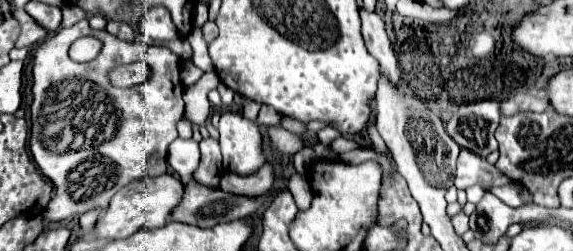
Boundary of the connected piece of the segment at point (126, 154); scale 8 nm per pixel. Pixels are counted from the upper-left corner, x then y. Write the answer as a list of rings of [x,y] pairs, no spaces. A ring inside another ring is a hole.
[[[81,20],[77,22],[75,26],[71,28],[61,28],[55,36],[47,38],[35,52],[35,58],[33,58],[33,106],[31,106],[31,154],[33,154],[33,160],[35,164],[39,166],[41,174],[45,178],[49,178],[53,182],[53,188],[55,188],[55,194],[49,202],[49,210],[45,208],[43,216],[51,222],[61,222],[61,220],[69,220],[69,218],[75,218],[75,216],[81,216],[93,208],[99,208],[99,210],[107,210],[109,208],[109,202],[113,198],[113,194],[117,194],[117,190],[125,188],[129,182],[133,180],[139,180],[143,176],[161,176],[167,172],[167,152],[169,152],[169,144],[175,140],[177,132],[175,132],[175,124],[177,120],[183,118],[183,82],[179,78],[179,72],[181,72],[181,58],[177,54],[173,54],[169,48],[165,46],[149,46],[149,44],[141,44],[141,42],[125,42],[125,40],[119,40],[117,36],[109,34],[107,30],[93,30],[89,26],[87,20]],[[83,36],[95,36],[103,42],[103,50],[101,54],[93,60],[93,62],[85,62],[85,64],[79,64],[79,62],[73,62],[69,58],[69,46],[77,40],[77,38],[83,38]],[[133,62],[147,62],[151,66],[151,76],[149,80],[137,84],[137,86],[131,86],[131,88],[119,88],[119,86],[113,86],[111,80],[109,80],[109,74],[111,70],[119,68],[119,66],[125,66],[125,64],[133,64]]]

